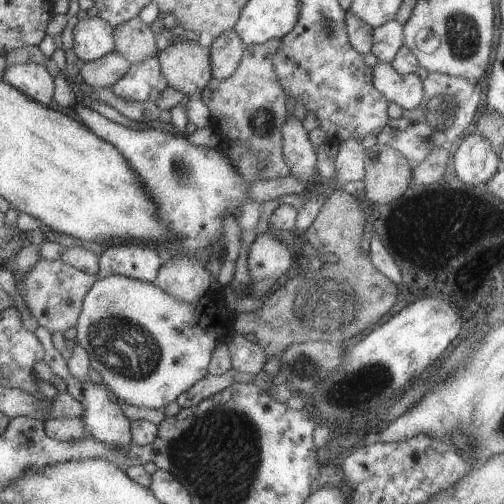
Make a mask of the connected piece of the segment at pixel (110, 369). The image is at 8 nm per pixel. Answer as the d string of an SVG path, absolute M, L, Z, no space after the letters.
M122 275L98 278L83 300L83 312L76 326L76 344L86 350L91 368L101 374L103 382L122 404L164 409L208 374L208 364L216 346L228 344L226 338L235 332L235 314L226 305L224 288L206 291L196 304L190 304L180 302L154 283L140 279Z

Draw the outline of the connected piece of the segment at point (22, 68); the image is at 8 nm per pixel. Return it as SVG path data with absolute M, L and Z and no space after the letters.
M36 63L13 65L3 79L48 106L54 104L56 90L62 86L60 77L54 77L45 65Z

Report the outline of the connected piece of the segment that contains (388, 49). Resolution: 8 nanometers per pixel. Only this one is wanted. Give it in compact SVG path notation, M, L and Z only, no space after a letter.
M396 20L388 21L373 29L371 53L381 63L391 63L400 47L404 45L404 27Z

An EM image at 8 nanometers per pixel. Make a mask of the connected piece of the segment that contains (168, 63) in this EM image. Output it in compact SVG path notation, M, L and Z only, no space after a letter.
M198 40L172 43L158 53L167 83L188 98L200 97L213 79L210 48L200 45Z

